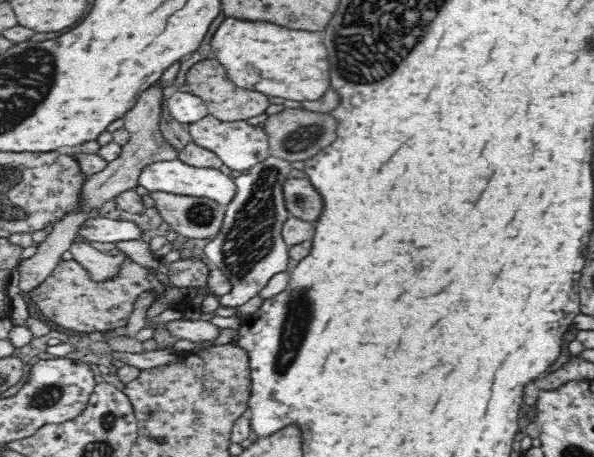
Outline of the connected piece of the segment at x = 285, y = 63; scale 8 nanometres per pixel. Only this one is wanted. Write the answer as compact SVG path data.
M226 18L212 38L212 52L236 86L258 90L266 96L280 96L300 103L302 100L317 101L330 86L328 54L316 32L288 30L272 22Z

